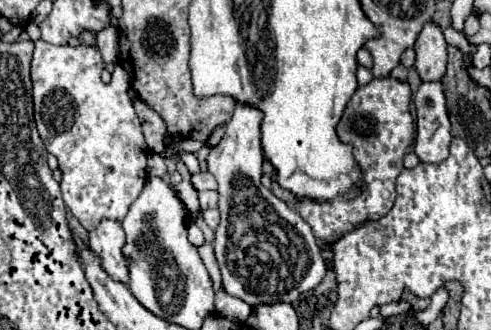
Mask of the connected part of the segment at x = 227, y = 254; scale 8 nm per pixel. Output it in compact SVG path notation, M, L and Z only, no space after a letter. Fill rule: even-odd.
M238 103L232 121L226 125L222 141L208 155L208 171L218 181L220 193L220 225L214 239L214 255L222 271L222 287L228 295L242 299L250 307L272 305L272 303L292 303L302 293L312 291L326 273L324 259L316 245L310 225L284 201L280 201L270 189L262 187L262 147L260 147L260 121L262 113L256 107Z

